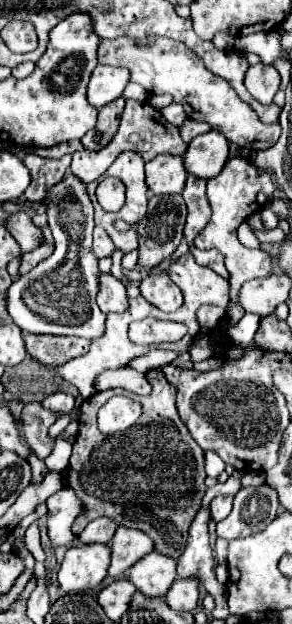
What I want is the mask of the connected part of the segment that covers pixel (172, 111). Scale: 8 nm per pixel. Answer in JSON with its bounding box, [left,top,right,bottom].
[161,102,188,128]

